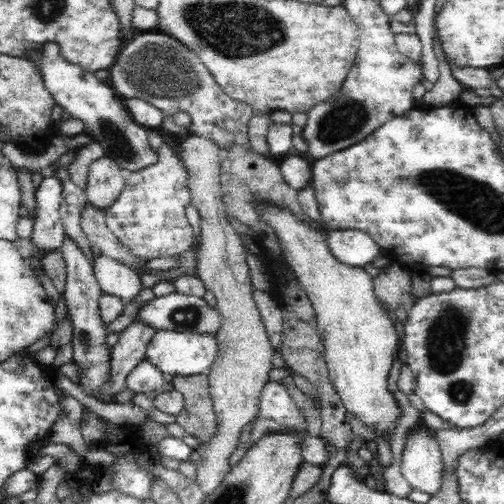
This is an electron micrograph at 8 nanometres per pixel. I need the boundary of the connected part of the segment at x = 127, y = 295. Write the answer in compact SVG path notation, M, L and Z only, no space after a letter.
M100 254L91 264L103 294L114 295L127 304L143 289L141 275L113 258Z

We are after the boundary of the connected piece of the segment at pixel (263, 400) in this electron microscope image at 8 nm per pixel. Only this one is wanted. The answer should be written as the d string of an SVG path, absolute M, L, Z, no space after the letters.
M269 380L264 385L260 400L258 400L258 416L272 418L274 422L279 422L284 426L294 426L294 429L308 435L305 418L288 395L284 385L278 382Z

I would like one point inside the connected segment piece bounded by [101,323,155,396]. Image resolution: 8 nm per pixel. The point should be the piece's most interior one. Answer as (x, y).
(131, 348)

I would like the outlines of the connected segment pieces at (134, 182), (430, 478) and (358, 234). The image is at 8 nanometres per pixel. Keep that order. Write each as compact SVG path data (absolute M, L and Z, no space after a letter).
M160 133L163 140L157 152L157 161L145 169L136 170L128 180L118 199L105 209L108 228L122 245L135 257L152 260L158 257L176 257L188 249L194 232L184 210L191 206L189 174L170 142L172 134Z
M419 420L408 428L401 452L401 473L409 485L436 494L443 479L443 460L437 438Z
M358 229L329 231L327 243L331 256L348 266L366 266L382 252L381 246L367 232Z

